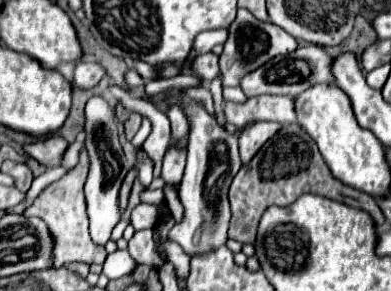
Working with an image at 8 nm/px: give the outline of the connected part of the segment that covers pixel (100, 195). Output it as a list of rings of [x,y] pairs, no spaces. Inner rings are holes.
[[[91,97],[85,105],[85,151],[89,153],[89,175],[85,181],[85,201],[87,215],[91,221],[91,239],[97,245],[105,245],[111,239],[111,231],[121,219],[119,215],[119,189],[129,171],[127,159],[119,143],[115,109],[103,97]]]

